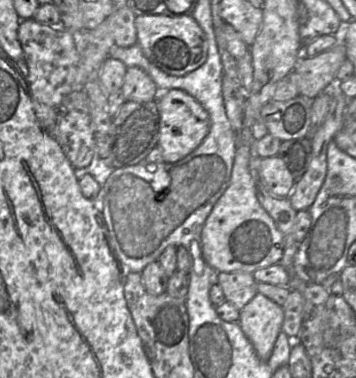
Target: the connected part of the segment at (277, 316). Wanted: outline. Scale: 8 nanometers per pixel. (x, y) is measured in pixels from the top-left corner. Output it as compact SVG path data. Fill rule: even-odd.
M261 293L240 310L238 323L262 361L271 357L283 319L283 308Z

